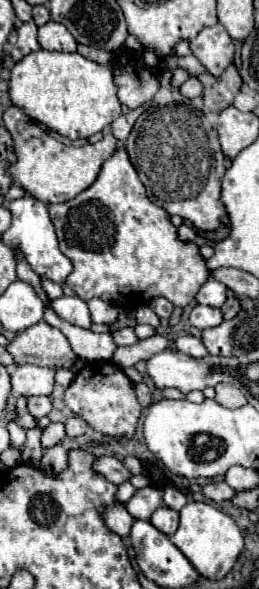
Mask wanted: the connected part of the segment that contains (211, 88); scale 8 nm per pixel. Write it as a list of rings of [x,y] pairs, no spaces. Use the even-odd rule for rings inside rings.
[[[233,63],[223,71],[221,77],[203,73],[203,77],[199,77],[199,79],[205,85],[205,91],[203,91],[203,101],[205,101],[203,111],[205,113],[223,111],[225,107],[229,107],[233,103],[235,93],[241,87],[241,75]]]

